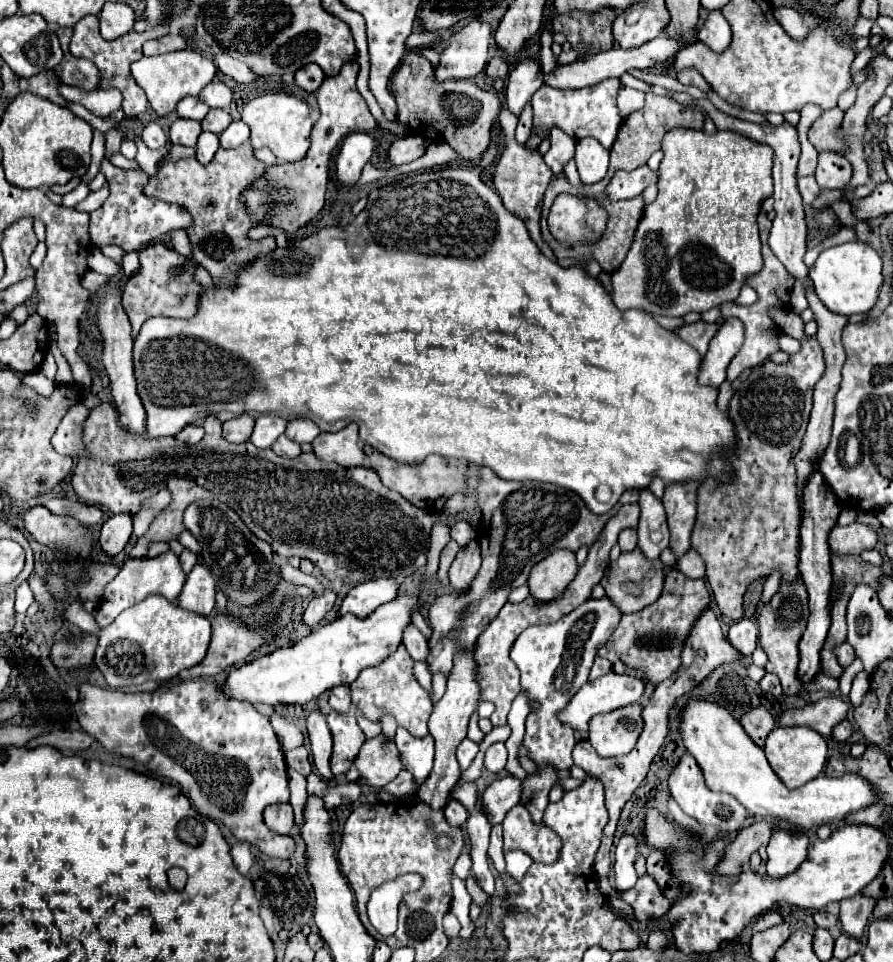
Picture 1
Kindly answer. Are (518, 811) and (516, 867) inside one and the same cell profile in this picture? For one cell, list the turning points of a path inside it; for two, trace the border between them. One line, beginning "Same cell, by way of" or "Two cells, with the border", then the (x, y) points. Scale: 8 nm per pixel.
Two cells, with the border (504, 852), (516, 850), (524, 851), (534, 861), (534, 864)

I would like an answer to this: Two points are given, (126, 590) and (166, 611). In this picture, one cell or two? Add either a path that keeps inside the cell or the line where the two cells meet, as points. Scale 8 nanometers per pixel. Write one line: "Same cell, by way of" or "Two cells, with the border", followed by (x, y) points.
Two cells, with the border (94, 617), (98, 626), (105, 628), (113, 623), (125, 609), (140, 603), (149, 595), (163, 595), (165, 599), (176, 602)

